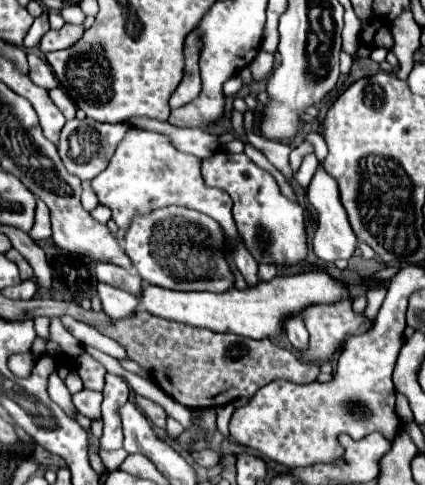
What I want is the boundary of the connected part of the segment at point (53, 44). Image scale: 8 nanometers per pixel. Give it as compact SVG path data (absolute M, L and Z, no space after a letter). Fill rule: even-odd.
M66 23L60 31L50 29L42 39L40 39L40 51L42 53L50 53L50 51L60 51L60 49L68 49L70 45L74 45L84 33L82 25L70 25Z

